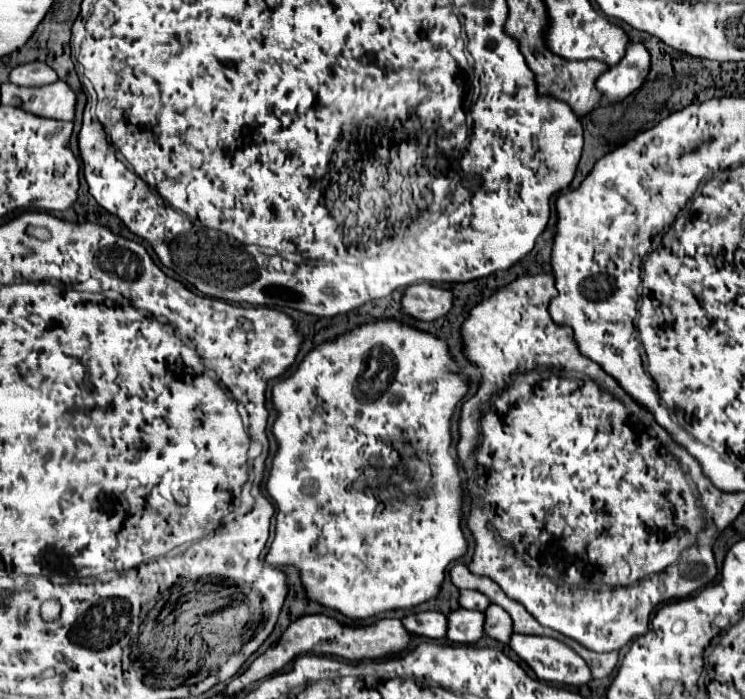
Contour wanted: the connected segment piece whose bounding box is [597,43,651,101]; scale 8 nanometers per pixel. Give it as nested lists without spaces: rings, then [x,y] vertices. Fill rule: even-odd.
[[[629,43],[625,57],[597,79],[597,89],[609,101],[619,101],[639,89],[649,73],[651,55],[643,43]]]

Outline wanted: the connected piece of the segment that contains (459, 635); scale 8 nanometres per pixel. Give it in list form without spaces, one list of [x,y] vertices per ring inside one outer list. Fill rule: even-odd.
[[[457,609],[449,617],[449,629],[447,629],[447,639],[463,645],[473,645],[477,643],[485,631],[485,613],[481,611],[469,611],[469,609]]]

